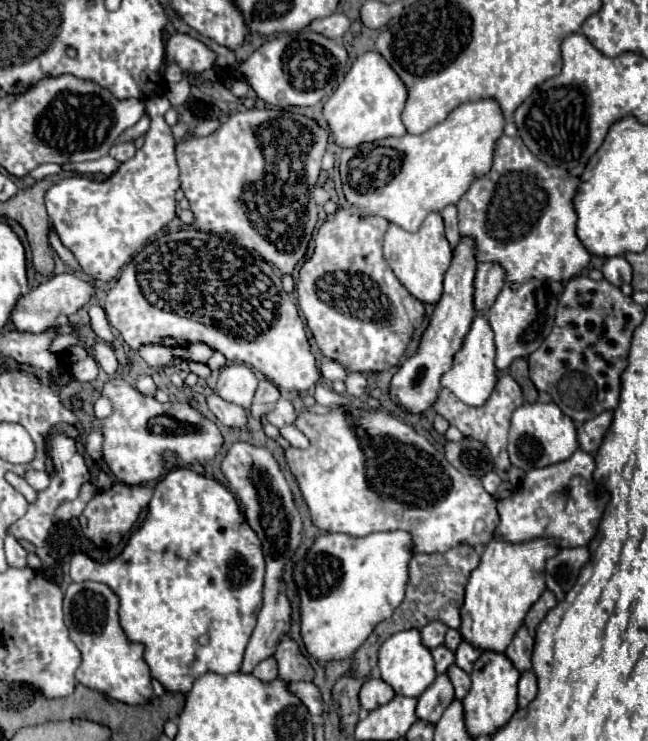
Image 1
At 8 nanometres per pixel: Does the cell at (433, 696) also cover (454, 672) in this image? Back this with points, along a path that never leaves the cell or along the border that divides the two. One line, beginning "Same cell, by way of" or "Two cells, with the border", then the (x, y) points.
Two cells, with the border (445, 674), (445, 676), (448, 676), (448, 679), (450, 679), (450, 681), (452, 682), (455, 698)

